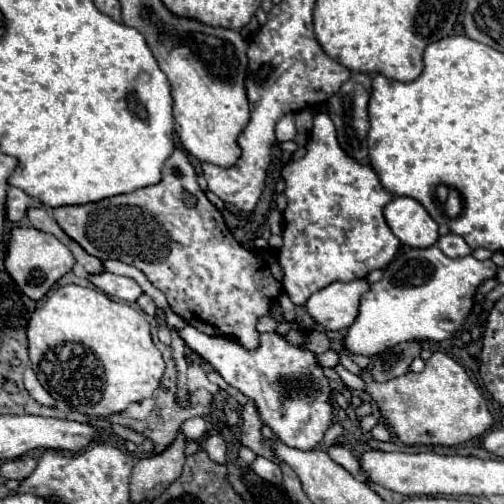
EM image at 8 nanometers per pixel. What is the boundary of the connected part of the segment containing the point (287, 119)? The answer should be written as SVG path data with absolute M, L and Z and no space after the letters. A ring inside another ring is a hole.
M285 115L277 127L275 127L275 135L277 135L277 141L283 143L283 141L291 141L295 139L295 121L293 121L293 115Z

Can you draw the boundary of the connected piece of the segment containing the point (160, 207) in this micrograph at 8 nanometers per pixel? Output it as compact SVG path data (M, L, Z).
M175 149L161 169L161 181L151 187L137 189L127 195L115 195L89 205L57 207L51 209L59 227L77 241L89 255L97 259L117 259L141 269L147 279L165 293L169 307L181 315L189 325L209 337L235 339L245 349L259 345L257 319L273 313L273 305L281 295L283 269L273 249L243 249L229 233L223 215L209 203L205 193L195 181L195 171L187 159L187 153Z

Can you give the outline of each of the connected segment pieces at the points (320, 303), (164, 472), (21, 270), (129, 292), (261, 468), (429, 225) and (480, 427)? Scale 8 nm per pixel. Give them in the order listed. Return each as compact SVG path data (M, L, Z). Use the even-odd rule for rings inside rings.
M367 279L349 283L331 283L325 289L313 293L305 309L327 331L345 331L359 313L359 299L369 291Z
M179 431L173 443L163 453L143 457L133 467L131 475L131 501L141 503L143 499L155 499L163 493L163 489L173 483L181 475L181 467L185 463L185 435Z
M13 227L11 241L5 251L5 269L17 283L17 287L33 301L45 297L45 293L73 267L75 259L71 251L53 235L37 231L33 227Z
M109 271L89 275L89 281L97 289L105 291L109 297L117 297L117 299L123 299L123 301L129 301L129 303L133 303L141 295L141 287L133 279L123 277L123 275L115 275L115 273L109 273Z
M257 457L253 463L251 463L251 469L265 481L271 481L271 483L281 483L281 469L277 463L265 459L265 457Z
M393 197L393 201L385 205L385 221L393 235L409 247L431 247L439 239L437 223L423 205L411 197Z
M433 353L421 373L405 373L401 377L369 383L367 391L379 405L381 415L393 427L399 441L407 445L459 445L473 437L479 437L493 425L493 417L487 403L467 371L447 357L445 353Z

